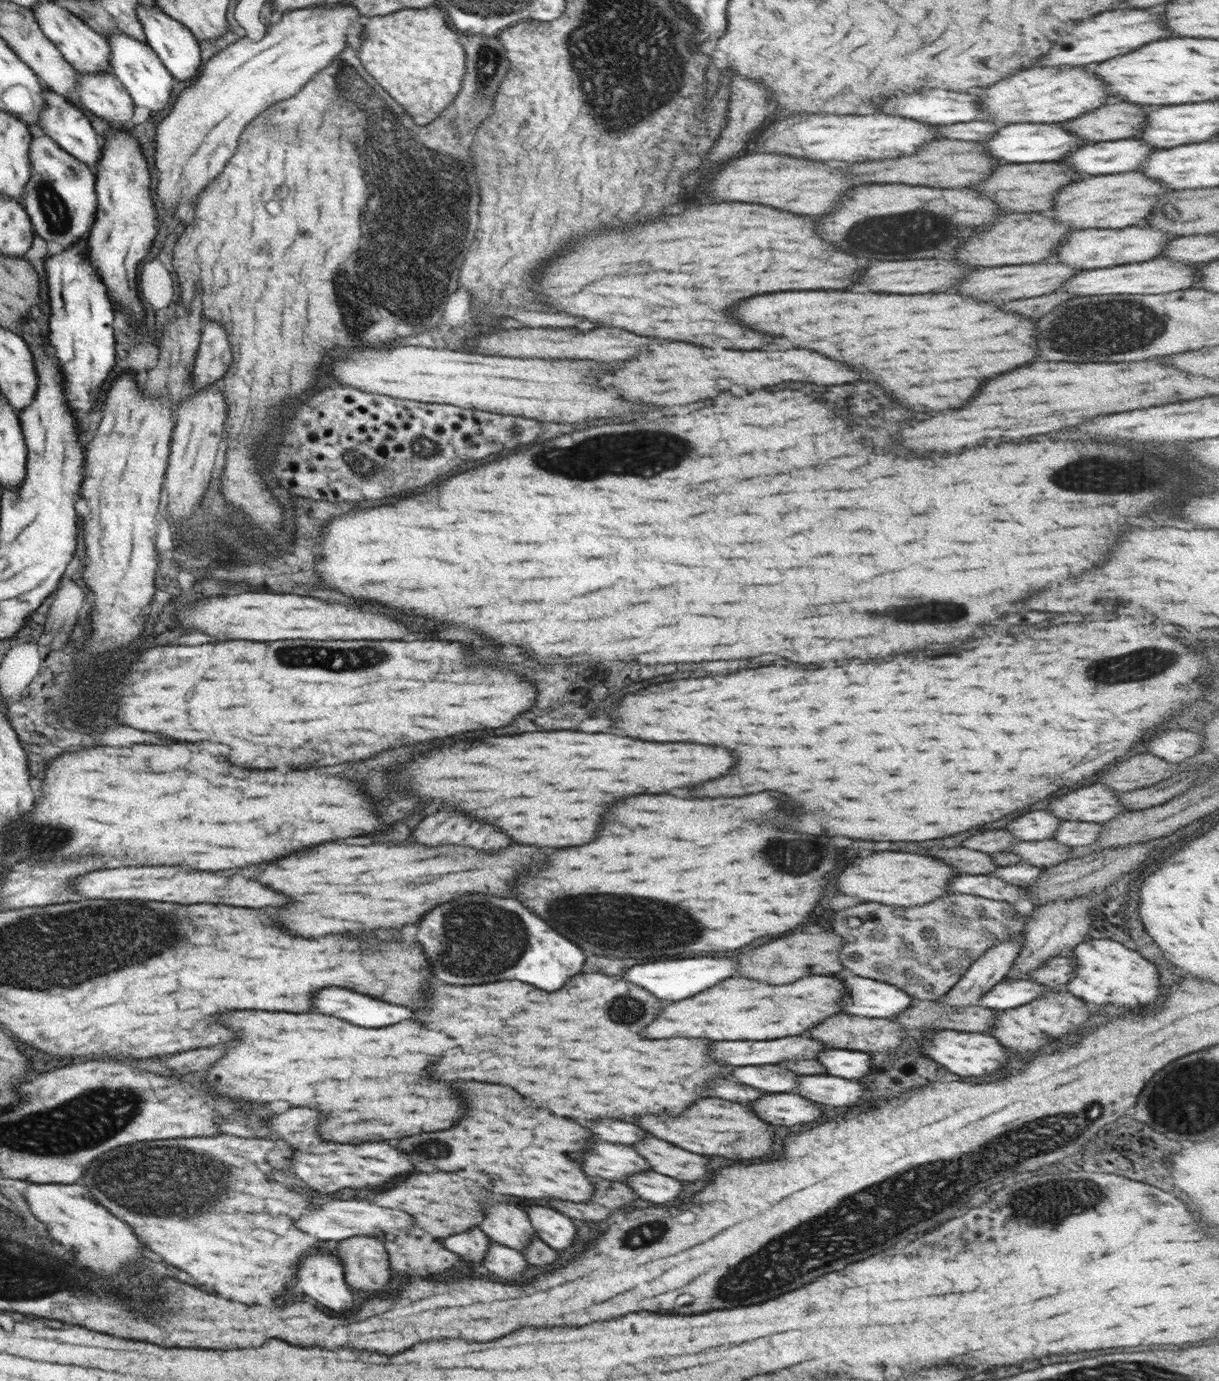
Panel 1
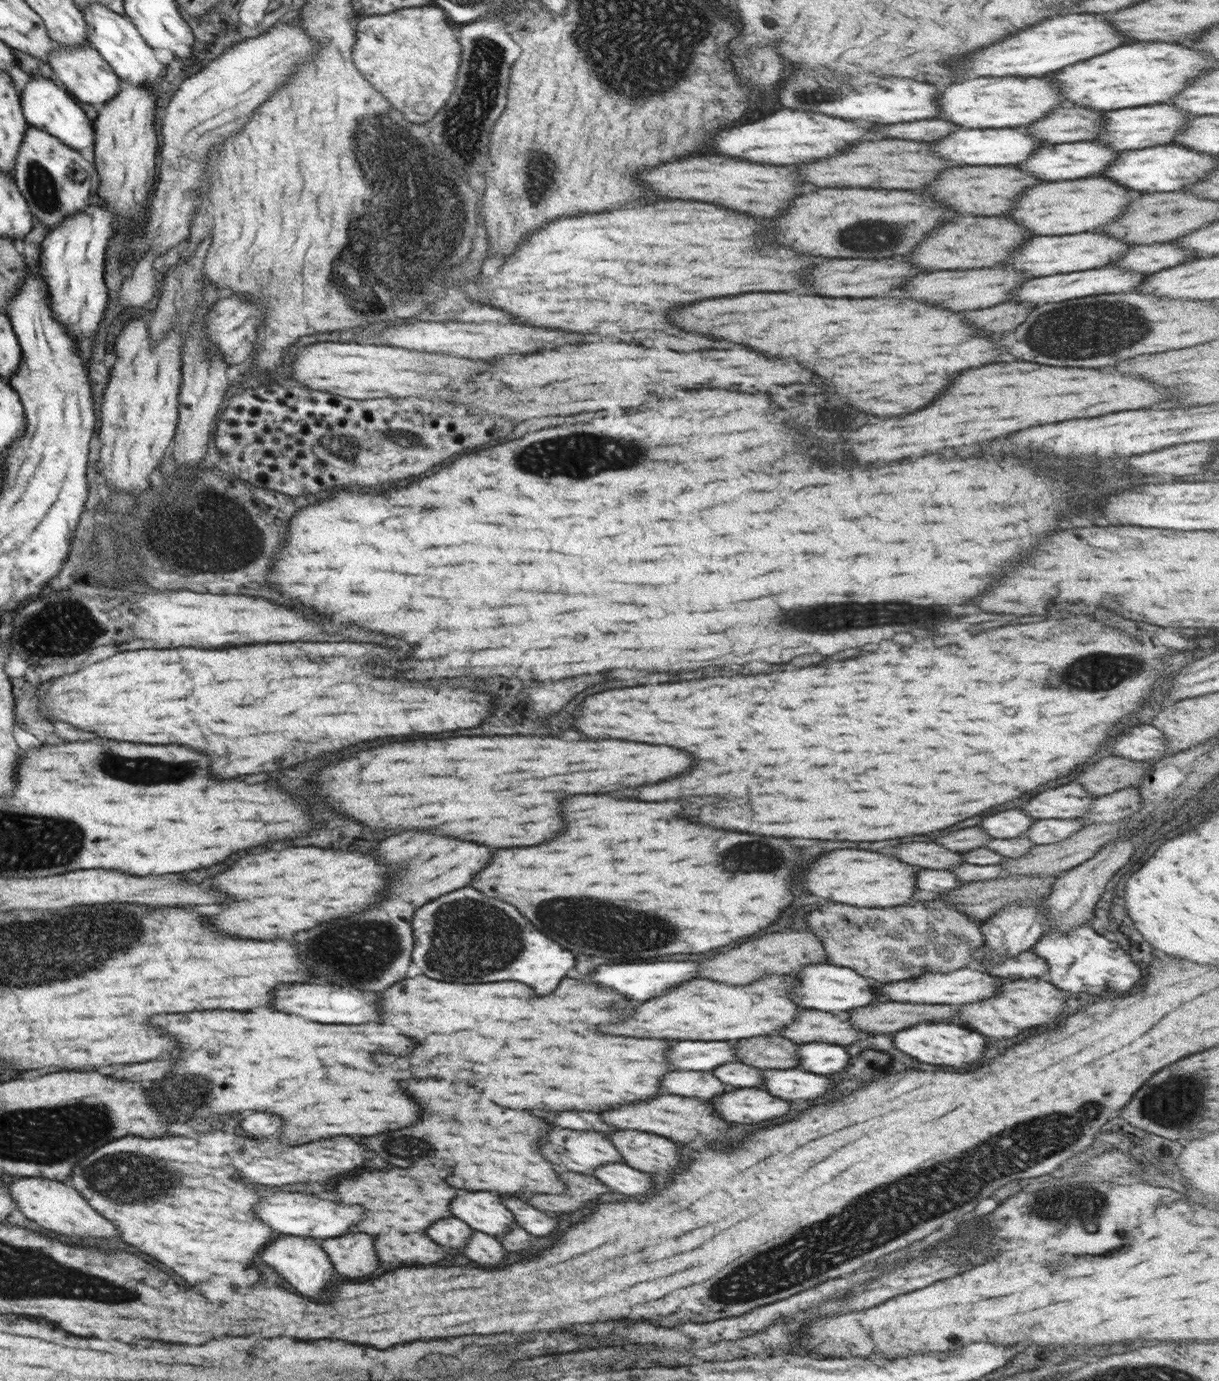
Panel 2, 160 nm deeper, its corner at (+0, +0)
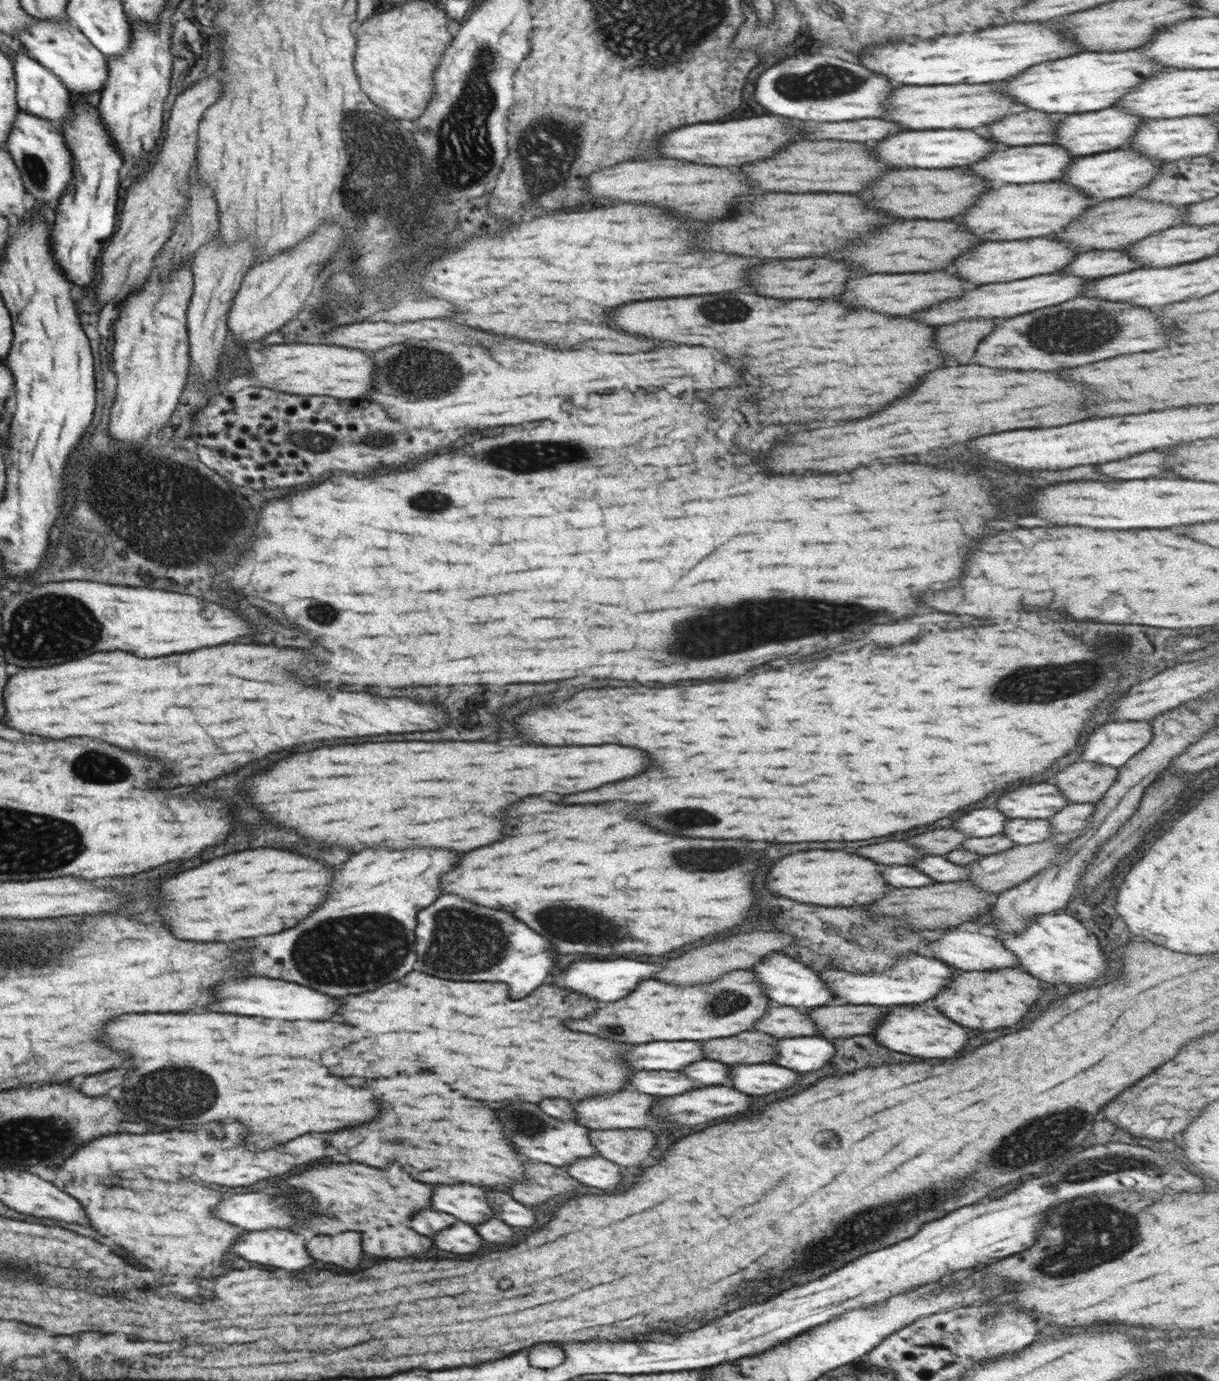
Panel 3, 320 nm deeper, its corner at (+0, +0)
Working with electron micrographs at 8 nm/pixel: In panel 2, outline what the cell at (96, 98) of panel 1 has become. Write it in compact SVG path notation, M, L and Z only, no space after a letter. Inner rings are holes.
M54 42L54 52L50 52L48 63L55 72L56 80L67 89L77 101L93 104L100 108L105 102L119 93L121 78L106 63L97 50L91 45L79 47L61 47Z

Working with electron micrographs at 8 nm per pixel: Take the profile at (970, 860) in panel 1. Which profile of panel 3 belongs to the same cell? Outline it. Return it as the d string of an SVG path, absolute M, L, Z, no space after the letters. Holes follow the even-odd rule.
M882 842L882 844L862 846L862 848L852 850L852 852L860 854L864 858L870 858L876 864L900 864L900 866L906 866L906 864L922 858L922 854L918 850L906 846L906 842Z

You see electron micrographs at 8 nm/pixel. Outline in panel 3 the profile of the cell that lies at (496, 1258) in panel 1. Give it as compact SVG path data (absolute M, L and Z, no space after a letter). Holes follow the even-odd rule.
M456 1222L454 1226L440 1230L432 1236L432 1242L446 1250L456 1254L474 1254L482 1248L482 1238L476 1234L476 1230L464 1222Z

